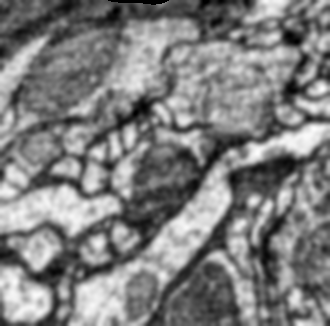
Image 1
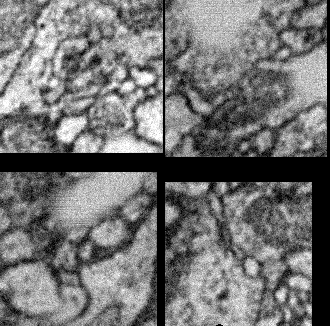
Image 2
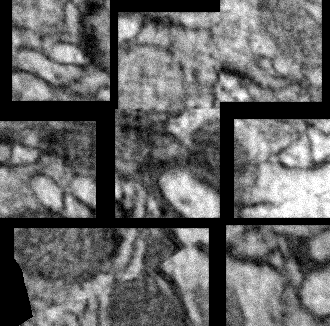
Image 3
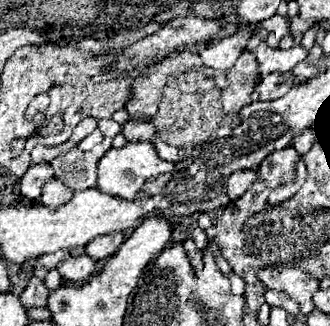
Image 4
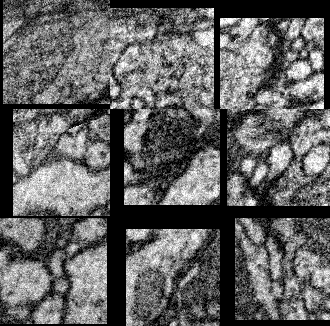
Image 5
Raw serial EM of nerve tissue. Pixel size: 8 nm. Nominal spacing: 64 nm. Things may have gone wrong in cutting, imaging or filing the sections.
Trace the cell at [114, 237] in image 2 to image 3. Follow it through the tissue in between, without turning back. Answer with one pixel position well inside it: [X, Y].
[251, 247]

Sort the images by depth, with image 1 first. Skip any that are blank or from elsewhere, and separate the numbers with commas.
1, 5, 3, 4, 2

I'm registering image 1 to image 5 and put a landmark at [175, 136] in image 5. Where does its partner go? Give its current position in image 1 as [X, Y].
[174, 174]

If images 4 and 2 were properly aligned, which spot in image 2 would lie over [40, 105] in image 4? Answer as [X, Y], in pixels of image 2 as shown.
[69, 53]

